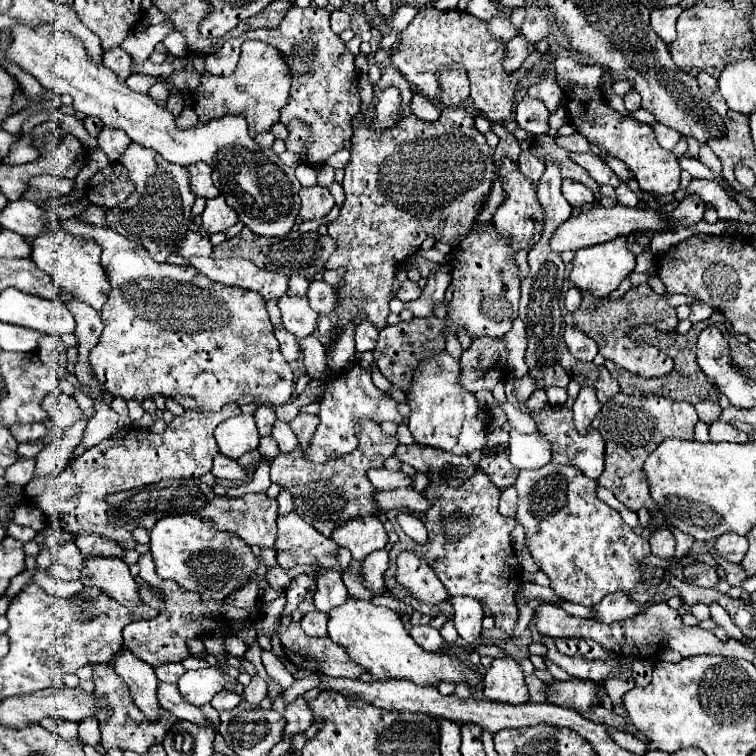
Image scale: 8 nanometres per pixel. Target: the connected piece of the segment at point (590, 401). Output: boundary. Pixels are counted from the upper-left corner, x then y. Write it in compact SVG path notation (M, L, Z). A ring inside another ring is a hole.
M583 387L579 391L579 397L573 403L573 419L579 433L585 433L585 429L591 425L593 417L599 413L599 401L593 387Z

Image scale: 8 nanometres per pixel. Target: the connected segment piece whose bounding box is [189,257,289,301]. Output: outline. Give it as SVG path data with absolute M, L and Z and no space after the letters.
M191 257L189 265L201 271L205 277L215 279L217 283L259 291L265 297L265 301L279 299L289 287L289 277L273 271L257 269L257 265L237 257L229 257L229 259Z

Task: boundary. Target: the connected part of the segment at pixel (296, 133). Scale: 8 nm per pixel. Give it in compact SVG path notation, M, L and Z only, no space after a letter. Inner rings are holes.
M293 5L285 19L281 21L281 25L277 29L255 29L255 31L247 31L235 39L229 39L221 51L209 55L205 59L205 69L213 75L231 75L237 67L237 61L239 61L239 53L241 53L241 43L247 41L247 39L257 39L257 41L265 41L269 43L271 47L275 47L287 67L291 69L291 97L287 101L287 105L281 109L281 123L285 123L285 127L289 129L289 137L285 139L285 145L287 145L287 151L295 153L299 157L299 163L303 165L313 165L313 167L319 167L319 165L325 165L327 159L341 151L345 141L351 139L353 131L351 131L351 119L359 113L361 109L361 97L359 97L359 73L355 69L355 63L353 63L353 55L347 51L345 43L339 39L339 35L333 33L331 25L329 25L329 13L321 7L307 7L307 9L301 9L297 5Z

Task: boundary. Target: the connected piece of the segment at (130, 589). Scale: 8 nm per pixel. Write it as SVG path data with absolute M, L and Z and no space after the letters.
M85 559L85 567L81 569L81 583L103 589L125 607L137 607L137 603L141 603L137 583L121 559Z

